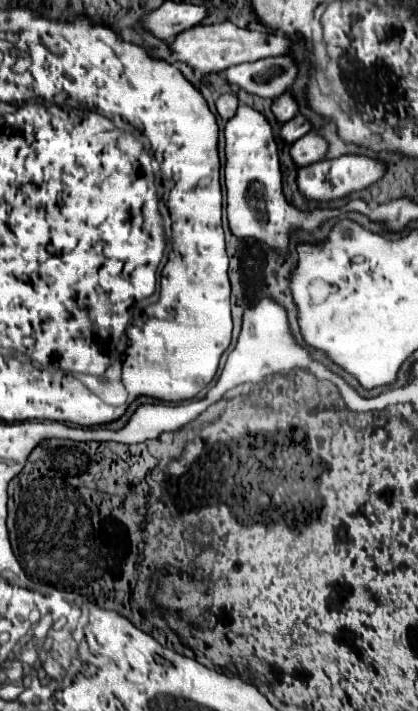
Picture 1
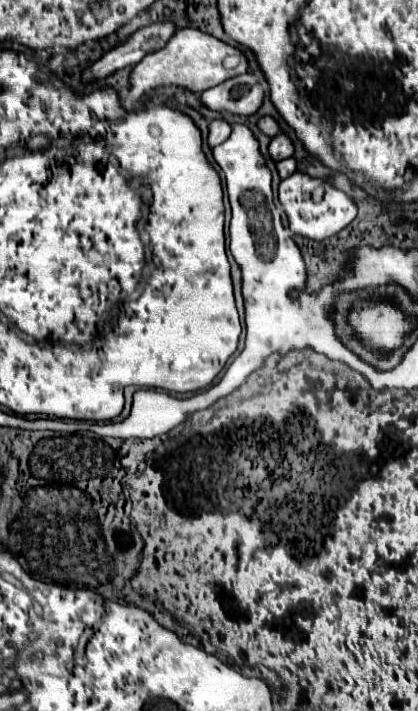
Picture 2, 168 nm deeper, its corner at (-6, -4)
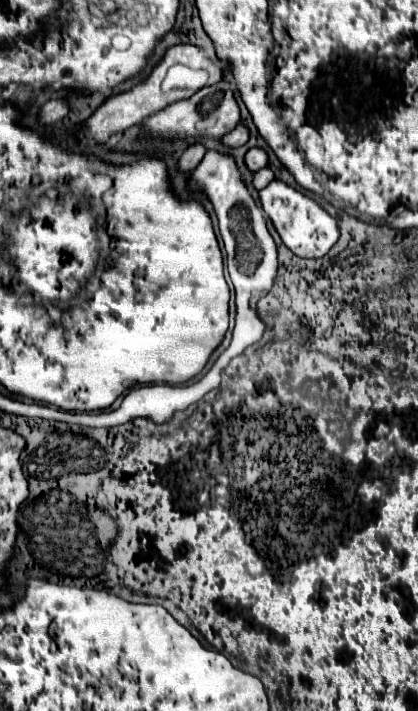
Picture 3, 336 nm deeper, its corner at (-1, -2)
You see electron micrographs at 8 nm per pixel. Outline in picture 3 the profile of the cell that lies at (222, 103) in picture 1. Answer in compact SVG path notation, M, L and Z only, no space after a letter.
M200 144L190 146L190 148L180 156L180 160L178 160L178 170L180 170L180 172L192 172L192 170L198 166L198 162L202 160L204 154L206 154L204 146L200 146Z

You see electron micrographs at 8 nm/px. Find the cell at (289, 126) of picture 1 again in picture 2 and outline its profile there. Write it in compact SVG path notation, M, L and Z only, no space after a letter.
M277 134L277 136L271 140L269 154L271 154L275 160L289 158L289 156L293 156L293 152L295 152L293 140L291 140L287 134Z

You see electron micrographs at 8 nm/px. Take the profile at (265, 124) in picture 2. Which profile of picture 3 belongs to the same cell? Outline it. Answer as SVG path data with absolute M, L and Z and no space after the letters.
M238 124L230 134L222 136L220 142L222 142L224 146L228 146L228 148L240 148L240 146L246 144L246 140L248 140L248 130Z

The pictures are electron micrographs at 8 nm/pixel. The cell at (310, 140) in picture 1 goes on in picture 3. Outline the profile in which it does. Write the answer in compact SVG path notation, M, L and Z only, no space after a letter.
M262 168L262 170L258 170L258 172L254 174L254 178L252 178L252 186L254 186L256 190L262 190L272 178L274 178L272 170L270 170L270 168Z

